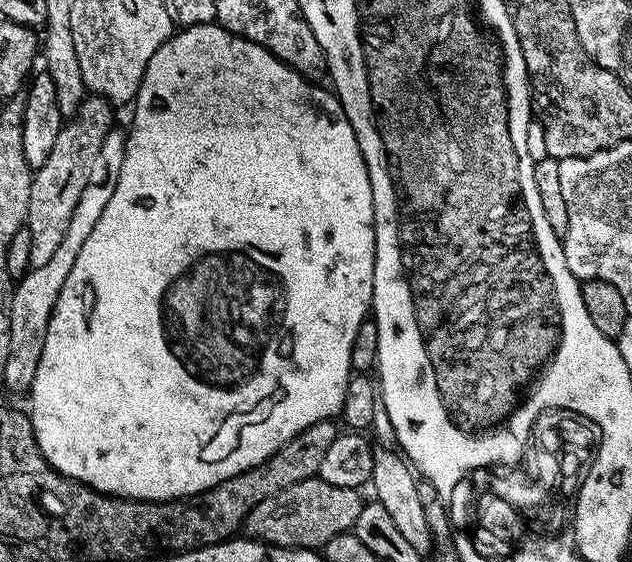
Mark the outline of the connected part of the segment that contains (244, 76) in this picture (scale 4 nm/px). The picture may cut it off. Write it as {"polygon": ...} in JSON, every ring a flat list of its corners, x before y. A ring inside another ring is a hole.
{"polygon":[[209,24,209,25,206,25,206,26,189,26,189,27,187,27,187,28,184,28,184,29,181,29,181,30,180,30,180,31,179,31,179,32,176,32,176,33,173,33,173,35,172,35,172,37,170,37,170,38,167,38,167,39,166,39,166,40,165,40,165,41,164,41,164,43,162,43,162,44,161,44,161,45,160,45,160,47,159,47,159,48,158,48,158,52,154,52,154,56,150,56,150,64,146,64,146,72,145,72,145,73,144,73,144,75,143,75,143,76,142,76,142,84,141,84,141,85,140,85,140,90,139,90,139,92,138,92,138,93,136,93,136,97,135,97,135,99,134,99,134,107,135,107,135,106,136,106,136,111,134,111,134,112,133,112,133,114,132,114,132,127,130,127,130,128,129,128,129,129,128,129,128,128,127,128,127,130,126,130,126,135,127,135,127,138,126,138,126,140,125,140,125,160,123,160,123,162,122,162,122,172,121,172,121,176,119,176,119,177,118,177,118,184,117,184,117,187,116,187,116,188,115,188,115,189,114,189,114,196,112,196,112,197,110,197,110,202,109,202,109,203,108,203,108,204,107,204,107,205,106,205,106,208,104,208,104,209,103,209,103,211,102,211,102,216,100,216,100,217,99,217,99,219,98,219,98,224,96,224,96,225,95,225,95,227,94,227,94,230,93,230,93,232,91,232,91,234,90,234,90,236,88,236,88,237,87,237,87,239,86,239,86,244,83,244,83,245,82,245,82,250,81,250,81,251,80,251,80,253,79,253,79,254,78,254,78,258,77,258,77,260,75,260,75,262,74,262,74,268,72,268,72,269,71,269,71,271,70,271,70,276,68,276,68,277,67,277,67,279,66,279,66,284,64,284,64,285,63,285,63,286,62,286,62,290,61,290,61,291,60,291,60,293,58,293,58,300,57,300,57,303,56,303,56,304,54,304,54,308,53,308,53,312,52,312,52,315,51,315,51,316,50,316,50,322,49,322,49,327,48,327,48,328,47,328,47,330,46,330,46,340,45,340,45,343,44,343,44,345,43,345,43,347,42,347,42,356,41,356,41,360,39,360,39,362,38,362,38,368,37,368,37,371,36,371,36,373,35,373,35,375,34,375,34,380,33,380,33,384,32,384,32,386,31,386,31,389,30,389,30,396,32,396,32,410,31,410,31,409,30,409,30,417,31,417,31,420,32,420,32,427,33,427,33,428,34,428,34,436,35,436,35,437,36,437,36,443,37,443,37,444,38,444,38,448,39,448,39,449,40,449,40,451,41,451,41,452,42,452,42,456,43,456,43,457,44,457,44,458,45,458,45,459,46,459,46,461,48,461,48,463,49,463,49,464,51,464,51,466,52,466,52,469,53,469,53,470,55,470,55,471,56,471,56,473,57,473,57,474,62,474,62,475,64,475,64,477,65,477,65,478,72,478,72,479,74,479,74,480,75,480,75,481,76,481,76,482,81,482,81,483,82,483,82,485,84,485,84,486,89,486,89,487,90,487,90,488,91,488,91,489,92,489,92,490,97,490,97,492,99,492,99,493,100,493,100,494,111,494,111,495,112,495,112,497,113,497,113,498,136,498,136,499,137,499,137,500,138,500,138,501,140,501,140,502,174,502,174,501,177,501,177,500,179,500,179,499,181,499,181,498,191,498,191,497,192,497,192,495,194,495,194,494,200,494,200,493,201,493,201,492,202,492,202,491,203,491,203,490,209,490,209,489,210,489,210,488,214,488,214,487,215,487,215,486,217,486,217,485,218,485,218,484,222,484,222,483,223,483,223,482,225,482,225,481,226,481,226,480,230,480,230,479,231,479,231,478,233,478,233,477,234,477,234,476,238,476,238,475,239,475,239,474,241,474,241,473,242,473,242,472,246,472,246,471,247,471,247,470,249,470,249,469,250,469,250,468,254,468,254,467,255,467,255,466,260,466,260,465,261,465,261,464,262,464,262,463,263,463,263,462,267,462,267,460,268,460,268,458,269,458,269,457,270,457,270,456,274,456,274,455,275,455,275,454,277,454,277,452,279,452,279,451,280,451,280,447,281,447,281,446,285,446,285,444,287,444,287,443,288,443,288,442,289,442,289,441,290,441,290,440,291,440,291,439,292,439,292,438,296,438,296,437,298,437,298,436,299,436,299,434,300,434,300,431,301,431,301,430,304,430,304,429,305,429,305,428,306,428,306,427,308,427,308,425,310,425,310,424,315,424,315,423,318,423,318,422,326,422,326,421,329,421,329,420,332,420,332,419,335,419,335,417,334,417,334,416,335,416,335,414,336,414,336,417,337,417,337,415,339,415,339,414,340,414,340,413,341,413,341,411,343,411,343,408,344,408,344,397,345,397,345,396,346,396,346,388,347,388,347,387,348,387,348,380,349,380,349,378,351,378,351,377,352,377,352,375,353,375,353,373,354,373,354,371,353,371,353,368,352,368,352,349,353,349,353,348,354,348,354,336,358,336,358,328,359,328,359,327,360,327,360,326,361,326,361,324,362,324,362,323,363,323,363,322,365,322,365,321,366,321,366,319,367,319,367,318,368,318,368,317,369,317,369,314,368,314,368,309,370,309,370,308,371,308,371,306,372,306,372,293,374,293,374,292,375,292,375,290,376,290,376,286,377,286,377,290,378,290,378,262,377,262,377,266,376,266,376,214,377,214,377,215,378,215,378,208,377,208,377,206,376,206,376,205,375,205,375,204,374,204,374,196,373,196,373,195,372,195,372,176,371,176,371,174,369,174,369,173,368,173,368,169,367,169,367,168,366,168,366,160,365,160,365,159,364,159,364,157,363,157,363,156,362,156,362,152,361,152,361,151,360,151,360,149,359,149,359,148,358,148,358,140,357,140,357,139,356,139,356,137,355,137,355,136,354,136,354,128,350,128,350,120,349,120,349,119,348,119,348,111,346,111,346,110,344,110,344,109,343,109,343,108,342,108,342,104,341,104,341,103,340,103,340,100,339,100,339,98,337,98,337,97,336,97,336,95,335,95,335,93,332,93,332,92,329,92,329,91,328,91,328,94,327,94,327,92,326,92,326,91,324,91,324,90,323,90,323,88,322,88,322,87,320,87,320,86,311,86,311,84,310,84,310,83,308,83,308,82,311,82,311,81,309,81,309,79,308,79,308,78,307,78,307,77,305,77,305,75,302,75,302,74,297,74,297,73,296,73,296,71,295,71,295,70,293,70,293,69,292,69,292,67,290,67,290,66,287,66,287,65,286,65,286,64,285,64,285,62,280,62,280,61,278,61,278,60,277,60,277,58,275,58,275,57,274,57,274,55,273,55,273,54,272,54,272,53,270,53,270,52,269,52,269,50,268,50,268,49,267,49,267,48,265,48,265,46,259,46,259,45,258,45,258,44,254,44,254,43,253,43,253,42,248,42,248,41,247,41,247,40,246,40,246,39,244,39,244,38,240,38,240,37,238,37,238,35,237,35,237,34,231,34,231,33,230,33,230,32,229,32,229,30,225,30,225,29,224,29,224,27,223,27,223,26,221,26,221,25,219,25,219,24],[164,306,172,306,172,346,171,346,171,344,170,344,170,343,168,343,168,338,167,338,167,334,168,334,168,330,167,330,167,328,166,328,166,327,164,327]]}

